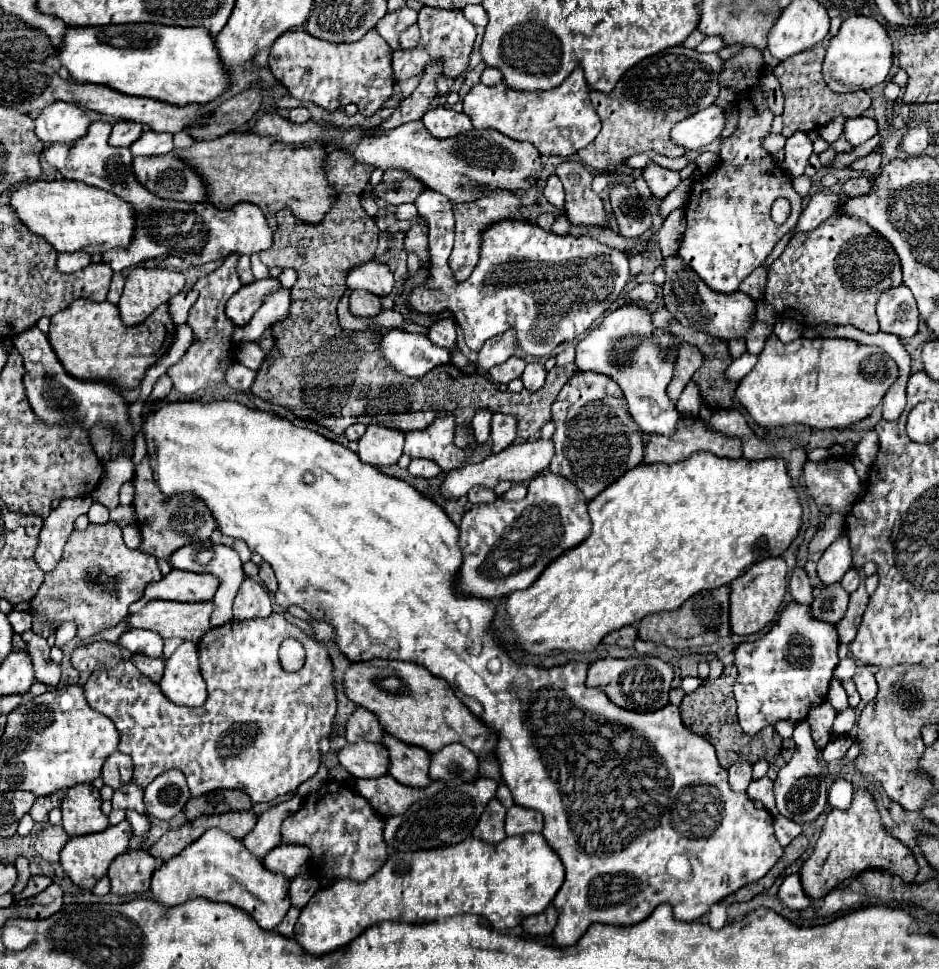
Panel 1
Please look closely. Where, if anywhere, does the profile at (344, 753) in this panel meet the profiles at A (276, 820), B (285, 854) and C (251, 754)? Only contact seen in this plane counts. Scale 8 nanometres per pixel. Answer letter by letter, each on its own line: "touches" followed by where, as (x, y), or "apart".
A: apart
B: apart
C: apart

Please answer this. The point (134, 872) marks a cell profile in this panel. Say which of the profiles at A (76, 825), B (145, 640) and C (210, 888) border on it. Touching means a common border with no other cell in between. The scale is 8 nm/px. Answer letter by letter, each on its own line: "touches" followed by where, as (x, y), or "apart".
A: apart
B: apart
C: touches (152, 875)

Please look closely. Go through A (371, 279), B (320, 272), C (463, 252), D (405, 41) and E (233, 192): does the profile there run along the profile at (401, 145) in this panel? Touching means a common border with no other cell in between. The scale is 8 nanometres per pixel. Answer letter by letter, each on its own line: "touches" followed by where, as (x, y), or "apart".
A: apart
B: touches (356, 159)
C: touches (484, 194)
D: apart
E: touches (288, 143)

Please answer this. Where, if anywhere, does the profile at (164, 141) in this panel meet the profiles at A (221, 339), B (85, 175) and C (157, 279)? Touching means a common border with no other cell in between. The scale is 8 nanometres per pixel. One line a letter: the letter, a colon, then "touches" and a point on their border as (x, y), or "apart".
A: apart
B: touches (131, 151)
C: apart

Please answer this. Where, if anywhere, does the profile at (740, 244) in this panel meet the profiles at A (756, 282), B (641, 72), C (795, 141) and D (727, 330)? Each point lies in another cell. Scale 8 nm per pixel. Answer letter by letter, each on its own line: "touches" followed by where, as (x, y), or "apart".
A: touches (749, 274)
B: touches (718, 75)
C: touches (785, 172)
D: touches (703, 279)

